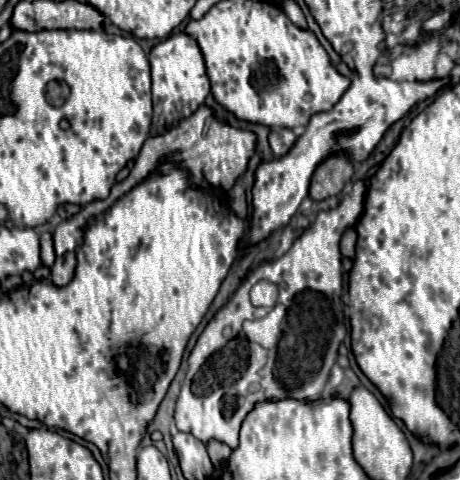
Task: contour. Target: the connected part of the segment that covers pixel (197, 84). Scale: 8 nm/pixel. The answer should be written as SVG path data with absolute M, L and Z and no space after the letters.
M178 32L158 42L150 50L150 66L152 66L152 134L166 132L168 126L176 126L176 120L182 116L190 116L210 94L210 78L206 74L206 64L202 52L194 38L186 32Z

